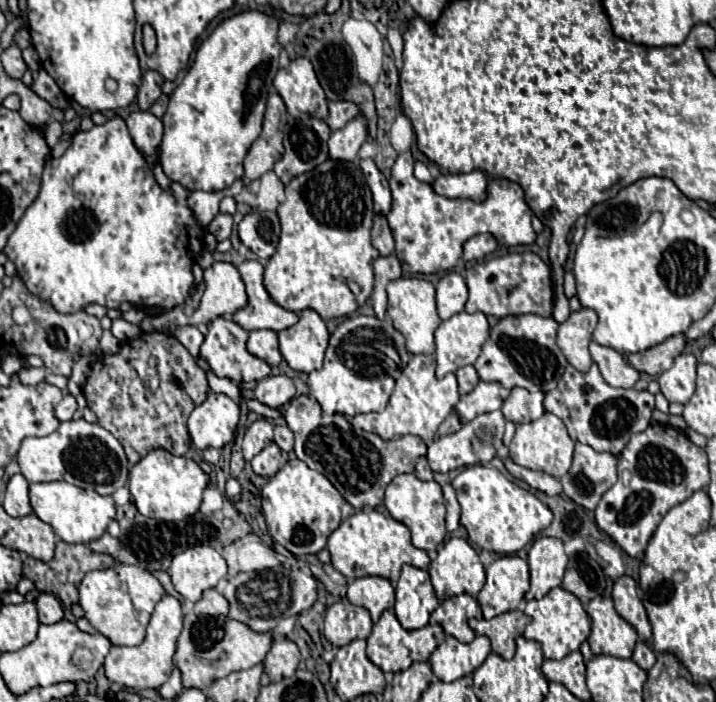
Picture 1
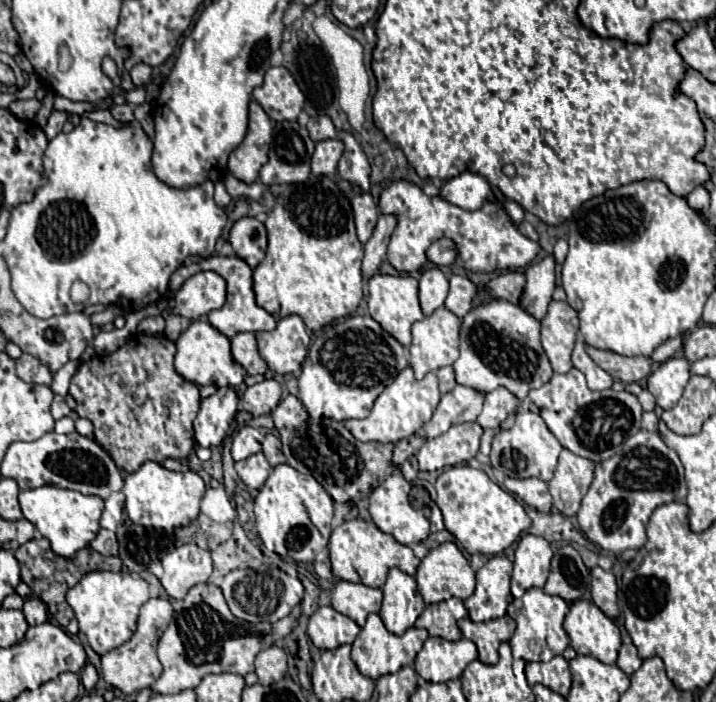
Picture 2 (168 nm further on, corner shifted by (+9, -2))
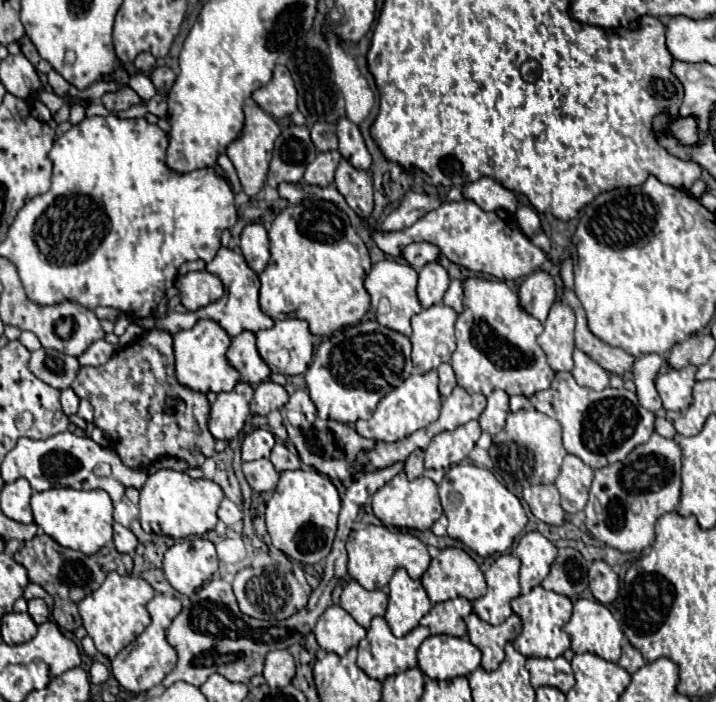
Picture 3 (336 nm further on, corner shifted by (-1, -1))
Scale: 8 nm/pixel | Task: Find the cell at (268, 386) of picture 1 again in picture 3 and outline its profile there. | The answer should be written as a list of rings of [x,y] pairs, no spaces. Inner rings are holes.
[[[264,381],[256,387],[250,407],[258,415],[268,415],[274,409],[282,409],[286,403],[288,403],[286,389],[274,381]]]

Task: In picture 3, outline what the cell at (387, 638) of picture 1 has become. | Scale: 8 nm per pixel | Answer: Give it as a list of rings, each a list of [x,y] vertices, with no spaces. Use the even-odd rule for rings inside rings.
[[[374,617],[366,637],[358,645],[358,667],[368,677],[378,679],[378,681],[384,681],[390,675],[398,675],[398,673],[402,673],[402,671],[406,671],[410,667],[416,667],[416,653],[418,653],[420,643],[426,637],[430,637],[430,631],[426,627],[416,627],[408,635],[398,639],[398,637],[392,635],[392,631],[390,631],[390,627],[388,627],[384,617]]]

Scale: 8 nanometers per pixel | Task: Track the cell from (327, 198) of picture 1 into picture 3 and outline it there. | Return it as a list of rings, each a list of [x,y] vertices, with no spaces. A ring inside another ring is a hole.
[[[304,199],[300,205],[288,205],[288,207],[286,207],[284,211],[280,211],[280,213],[276,215],[276,219],[272,221],[272,229],[270,229],[268,237],[270,237],[270,255],[272,255],[272,257],[270,257],[266,269],[260,273],[260,299],[258,299],[260,309],[262,309],[268,317],[272,317],[274,321],[286,319],[286,317],[304,319],[304,321],[308,323],[312,335],[324,337],[324,335],[332,335],[334,331],[338,331],[338,329],[342,329],[342,327],[348,327],[348,325],[358,323],[358,321],[368,313],[368,309],[370,309],[370,295],[368,295],[366,289],[364,289],[364,279],[366,279],[366,275],[368,275],[368,271],[370,271],[370,267],[372,267],[370,257],[368,257],[368,249],[366,249],[364,241],[360,239],[360,235],[356,233],[356,229],[350,225],[350,219],[348,219],[336,205],[332,205],[330,201],[322,201],[322,199]]]

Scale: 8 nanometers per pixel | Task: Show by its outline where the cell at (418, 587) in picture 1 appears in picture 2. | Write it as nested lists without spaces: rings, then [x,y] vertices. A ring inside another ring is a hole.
[[[392,568],[388,572],[388,580],[382,586],[384,602],[380,610],[380,618],[392,634],[404,634],[414,626],[416,618],[424,610],[424,600],[418,594],[416,580],[404,574],[400,568]]]

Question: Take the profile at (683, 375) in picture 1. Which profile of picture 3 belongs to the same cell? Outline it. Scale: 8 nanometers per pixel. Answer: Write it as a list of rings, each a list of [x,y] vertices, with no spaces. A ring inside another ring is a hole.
[[[686,365],[684,369],[668,369],[656,377],[656,389],[662,397],[664,409],[684,411],[692,403],[692,387],[696,367]]]

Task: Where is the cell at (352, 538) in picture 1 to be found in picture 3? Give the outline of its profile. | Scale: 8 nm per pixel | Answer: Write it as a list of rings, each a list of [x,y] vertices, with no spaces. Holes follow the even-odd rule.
[[[366,525],[350,533],[346,541],[348,573],[364,589],[384,589],[398,567],[404,567],[412,579],[420,579],[430,565],[426,545],[408,531],[390,531],[384,525]]]

